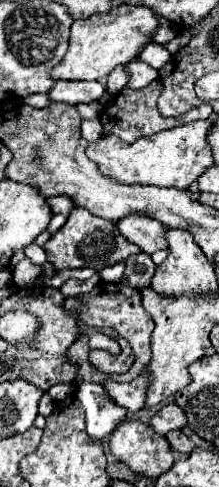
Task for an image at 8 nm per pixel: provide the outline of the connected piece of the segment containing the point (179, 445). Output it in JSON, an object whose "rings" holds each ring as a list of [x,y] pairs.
{"rings":[[[171,431],[167,435],[167,441],[171,445],[173,451],[179,451],[179,453],[191,453],[193,451],[193,443],[187,439],[187,435],[183,431]]]}

